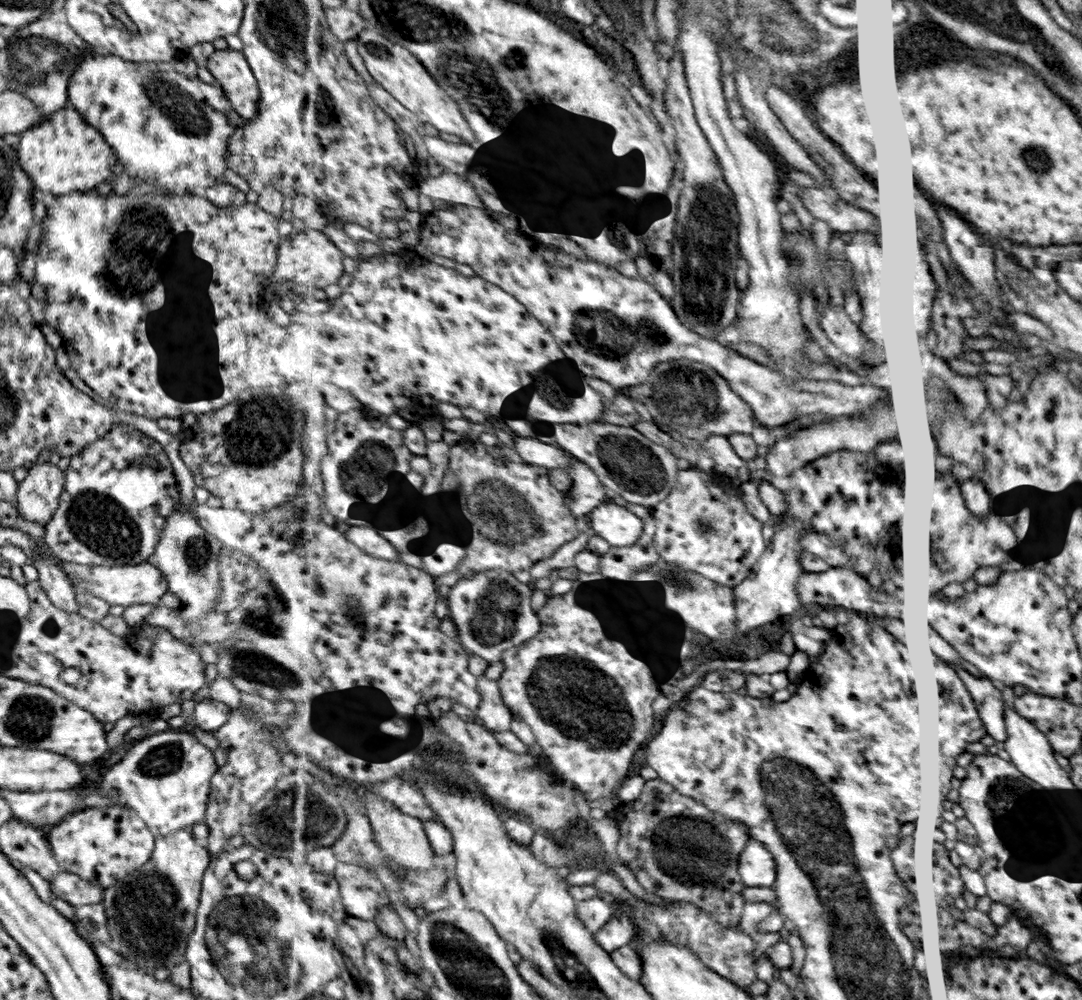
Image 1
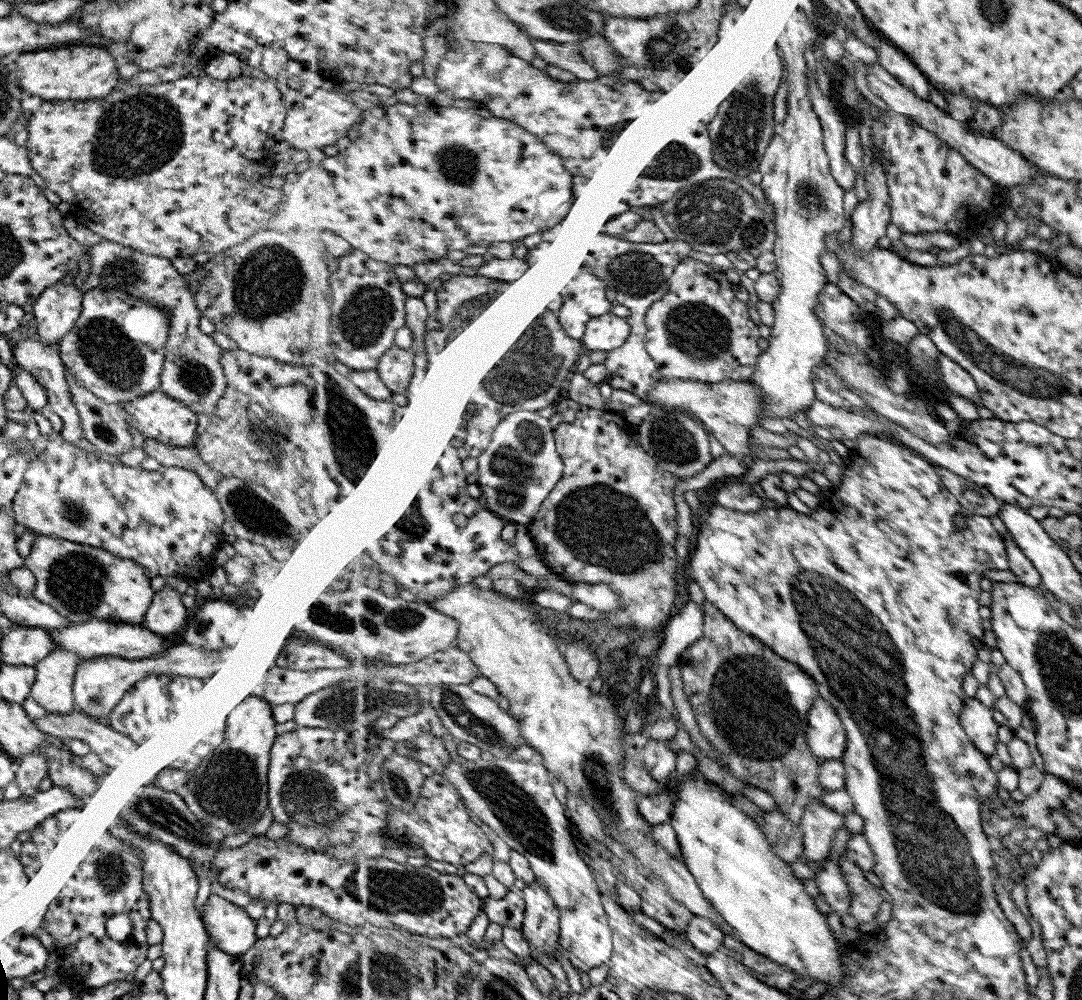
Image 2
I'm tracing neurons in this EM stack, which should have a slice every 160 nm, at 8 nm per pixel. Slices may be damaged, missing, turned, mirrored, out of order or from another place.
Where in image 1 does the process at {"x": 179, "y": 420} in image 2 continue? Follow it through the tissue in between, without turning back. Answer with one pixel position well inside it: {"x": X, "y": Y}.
{"x": 123, "y": 586}

